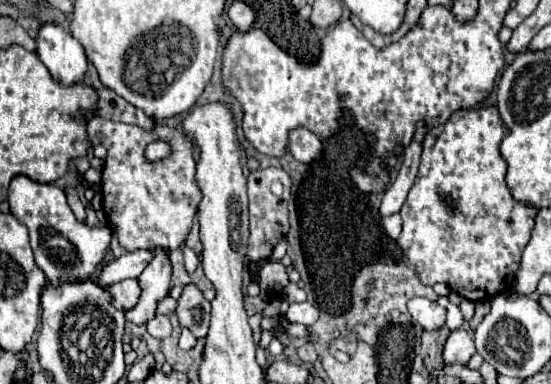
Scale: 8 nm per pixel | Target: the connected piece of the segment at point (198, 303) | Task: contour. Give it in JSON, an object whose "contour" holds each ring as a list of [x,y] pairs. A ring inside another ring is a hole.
{"contour":[[[193,282],[185,284],[177,300],[177,316],[181,326],[189,328],[195,338],[203,338],[209,330],[209,314],[211,304],[209,300],[205,300],[203,292]]]}

